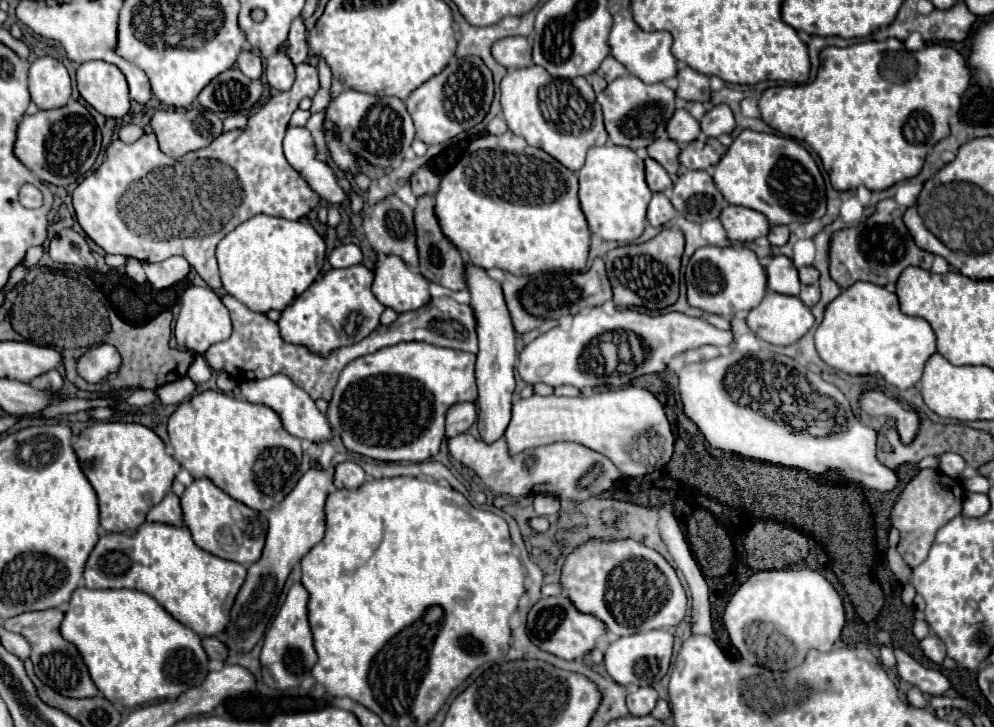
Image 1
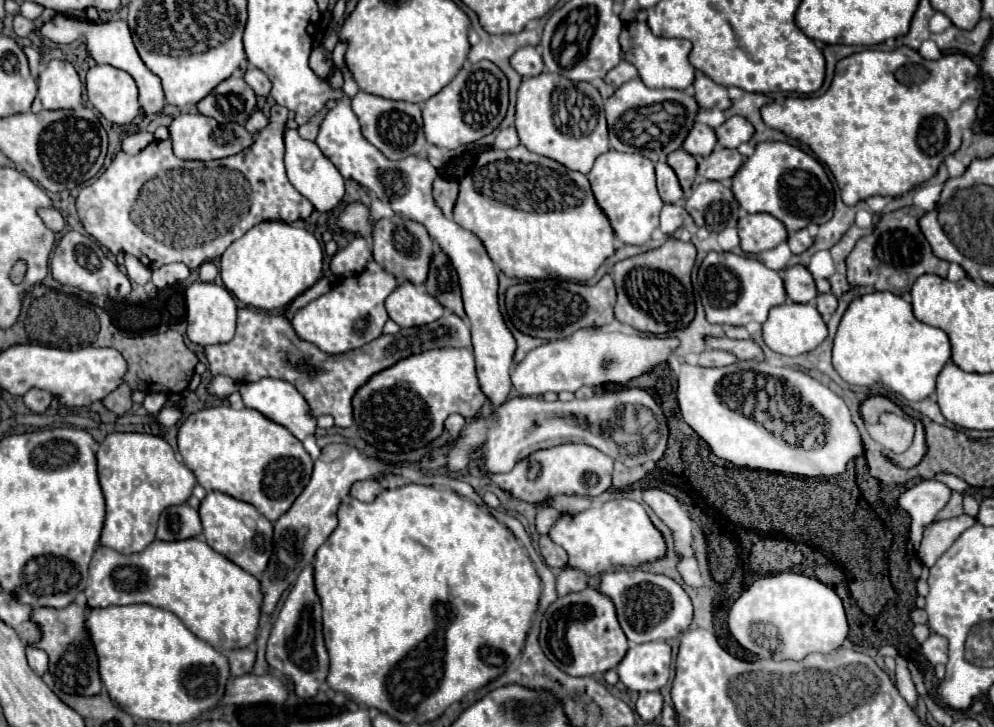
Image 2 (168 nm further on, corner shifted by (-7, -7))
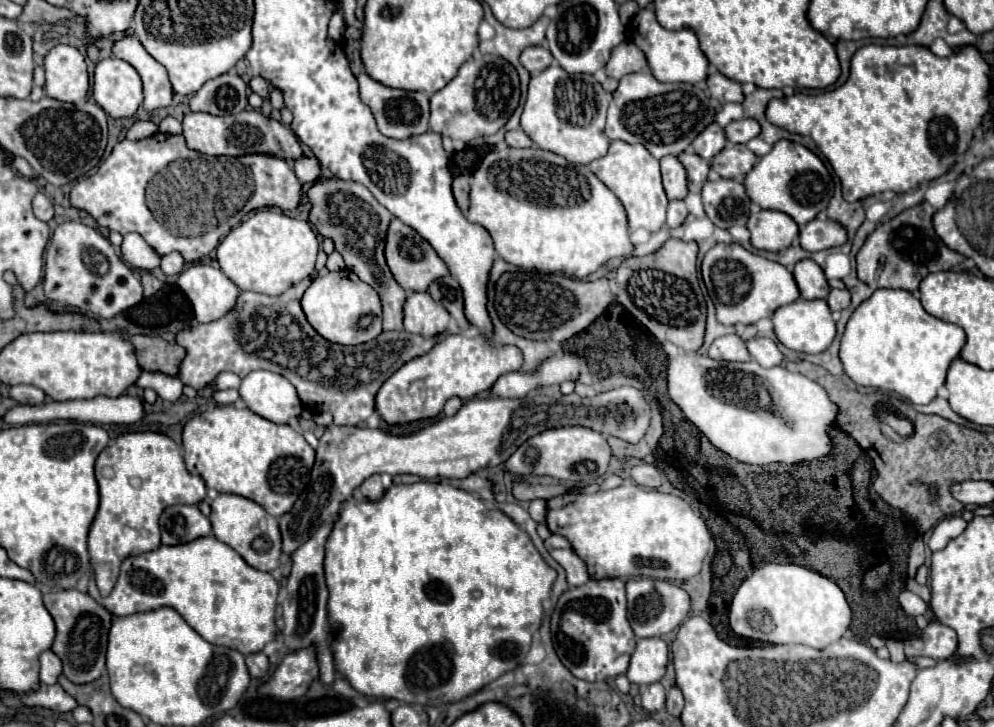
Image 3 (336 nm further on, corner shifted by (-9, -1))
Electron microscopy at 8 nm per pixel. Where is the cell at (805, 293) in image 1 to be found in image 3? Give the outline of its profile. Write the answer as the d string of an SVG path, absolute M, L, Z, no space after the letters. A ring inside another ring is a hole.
M832 289L826 303L830 305L832 311L842 311L850 305L850 293L846 289Z

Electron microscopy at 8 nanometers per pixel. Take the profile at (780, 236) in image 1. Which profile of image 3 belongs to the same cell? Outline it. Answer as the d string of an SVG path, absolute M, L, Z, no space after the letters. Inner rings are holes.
M814 219L800 229L800 245L810 253L824 251L830 247L840 247L846 241L848 233L846 229L842 229L842 225L838 225L838 221Z

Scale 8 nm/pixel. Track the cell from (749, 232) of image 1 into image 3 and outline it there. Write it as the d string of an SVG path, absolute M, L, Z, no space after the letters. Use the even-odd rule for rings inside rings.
M782 211L752 213L748 219L748 229L752 233L752 245L762 251L788 249L798 235L796 221Z

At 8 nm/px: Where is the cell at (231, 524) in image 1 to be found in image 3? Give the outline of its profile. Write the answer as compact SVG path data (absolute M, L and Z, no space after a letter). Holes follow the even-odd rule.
M222 493L212 501L212 529L214 535L230 545L238 555L242 555L242 559L260 571L274 571L280 565L280 555L282 555L282 539L280 539L280 529L278 529L278 521L268 515L264 511L264 507L260 507L258 503L240 497L240 495L232 495L232 493Z

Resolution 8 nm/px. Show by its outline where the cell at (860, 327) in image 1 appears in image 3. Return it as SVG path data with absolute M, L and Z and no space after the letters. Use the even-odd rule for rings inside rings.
M878 289L852 313L840 343L840 359L856 385L894 391L916 405L926 405L944 385L946 371L964 345L964 329L926 313L912 293Z

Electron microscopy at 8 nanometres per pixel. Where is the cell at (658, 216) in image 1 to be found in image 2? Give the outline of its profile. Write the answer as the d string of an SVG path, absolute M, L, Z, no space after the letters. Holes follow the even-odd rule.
M676 203L664 205L662 213L660 213L660 229L662 229L662 233L666 233L666 235L674 233L682 225L684 215L686 215L686 211L684 211L682 205L676 205Z

